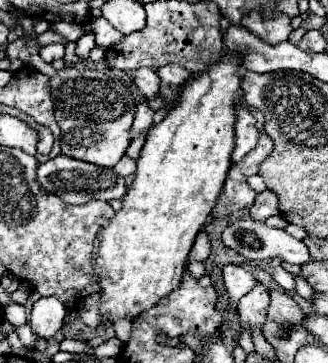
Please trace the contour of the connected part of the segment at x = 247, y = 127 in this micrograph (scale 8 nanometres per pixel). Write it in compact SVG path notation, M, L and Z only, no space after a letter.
M238 106L238 120L236 120L236 146L232 152L232 162L240 162L254 146L258 144L258 130L256 130L256 120L250 114L248 108Z

